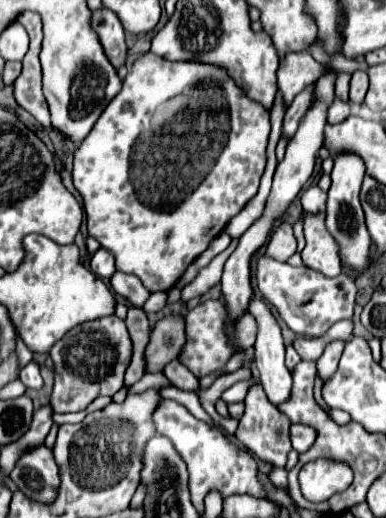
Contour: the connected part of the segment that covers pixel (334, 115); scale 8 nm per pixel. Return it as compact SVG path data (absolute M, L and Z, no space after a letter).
M335 98L333 105L331 105L331 115L329 115L329 123L335 125L335 123L341 123L347 115L350 114L350 106L348 102L344 102L339 98Z

